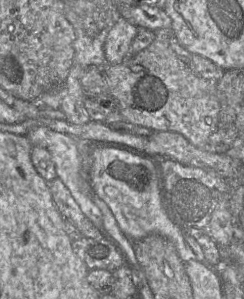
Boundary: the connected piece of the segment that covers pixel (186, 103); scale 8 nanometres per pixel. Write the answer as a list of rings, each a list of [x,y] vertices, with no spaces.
[[[172,27],[153,32],[155,39],[146,49],[126,58],[121,64],[105,65],[108,93],[117,101],[127,122],[154,132],[177,132],[194,146],[206,147],[220,122],[220,102],[216,92],[218,81],[203,79],[188,68],[183,58],[193,54],[180,47]]]

